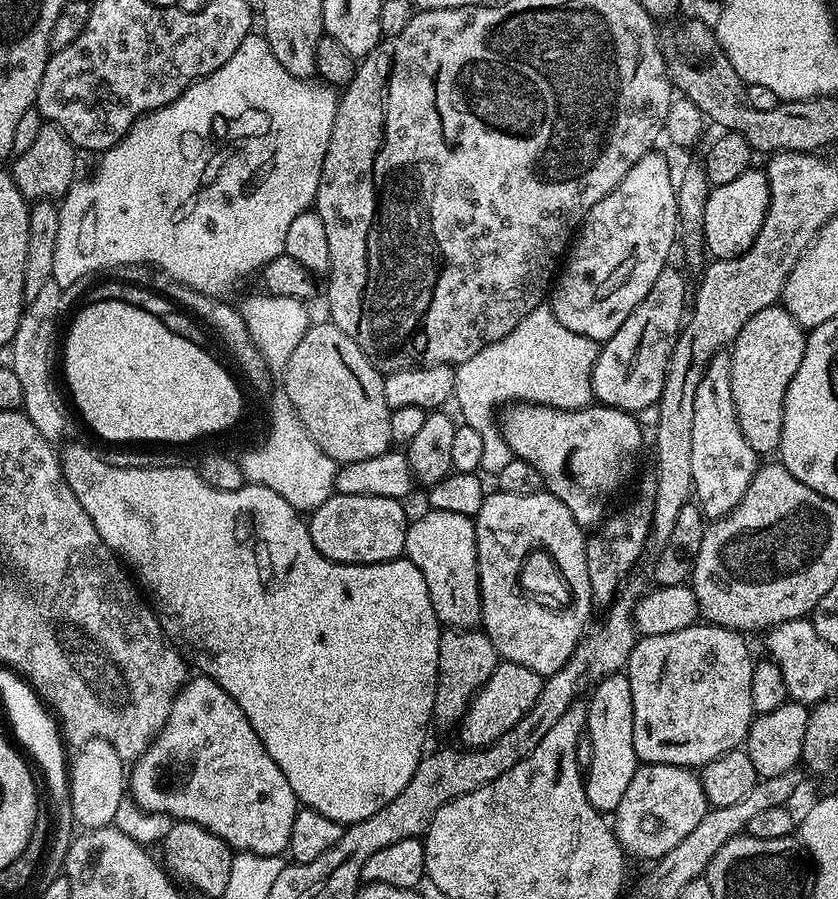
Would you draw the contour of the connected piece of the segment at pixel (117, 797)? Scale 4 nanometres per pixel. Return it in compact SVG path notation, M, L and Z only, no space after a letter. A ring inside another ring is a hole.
M91 740L79 745L76 757L70 760L70 809L72 816L81 824L81 829L107 828L120 812L120 803L126 800L126 762L105 740Z

